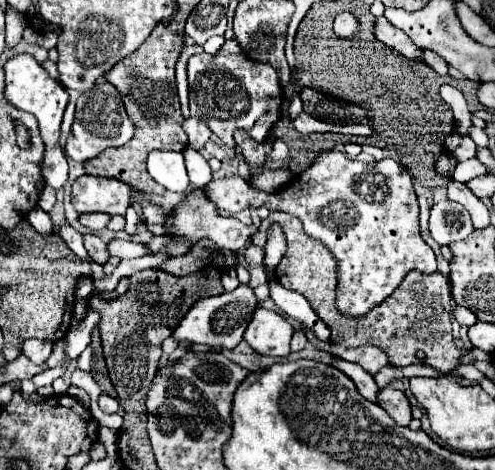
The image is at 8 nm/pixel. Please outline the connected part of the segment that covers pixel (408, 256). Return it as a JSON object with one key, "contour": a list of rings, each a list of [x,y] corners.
{"contour":[[[331,150],[317,156],[313,166],[299,174],[291,184],[283,186],[277,192],[253,190],[243,182],[243,178],[219,178],[209,184],[209,198],[217,208],[239,212],[249,206],[265,206],[271,212],[287,212],[301,218],[305,232],[317,240],[321,240],[337,258],[339,268],[339,284],[337,284],[337,308],[347,316],[363,316],[373,306],[381,304],[381,300],[389,298],[391,292],[401,284],[407,272],[417,270],[423,274],[431,274],[437,270],[433,250],[423,242],[419,234],[419,208],[417,196],[413,190],[411,176],[403,166],[395,160],[385,158],[381,162],[365,164],[359,160],[349,160],[343,152]]]}

